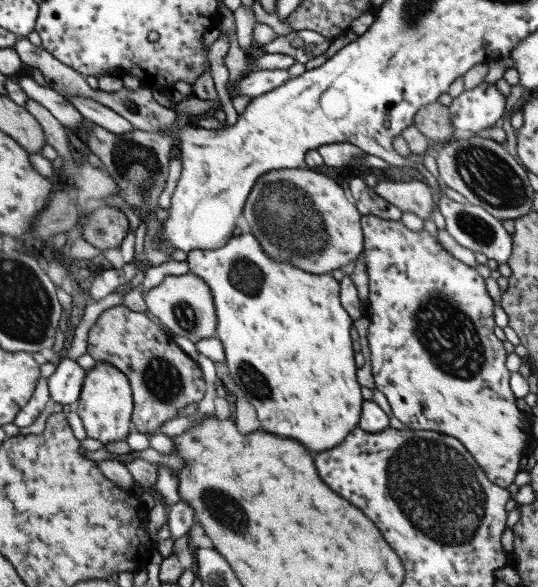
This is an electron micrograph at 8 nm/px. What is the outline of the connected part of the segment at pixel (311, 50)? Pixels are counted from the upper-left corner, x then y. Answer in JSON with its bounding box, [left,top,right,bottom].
[261,31,333,65]

